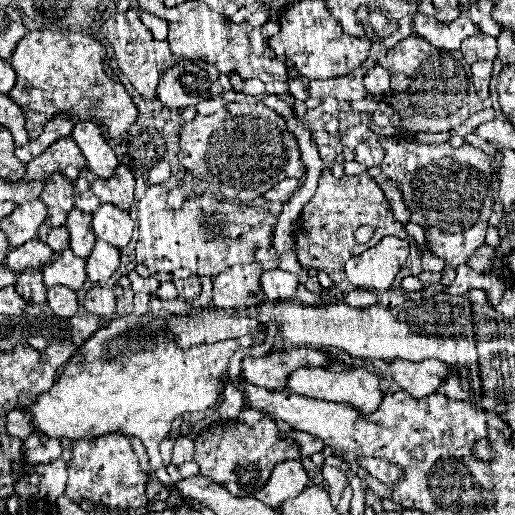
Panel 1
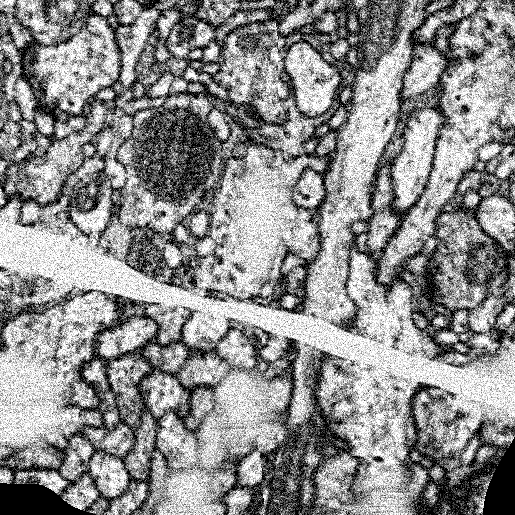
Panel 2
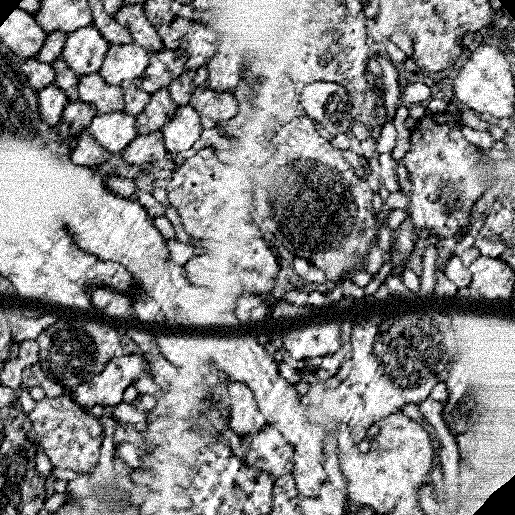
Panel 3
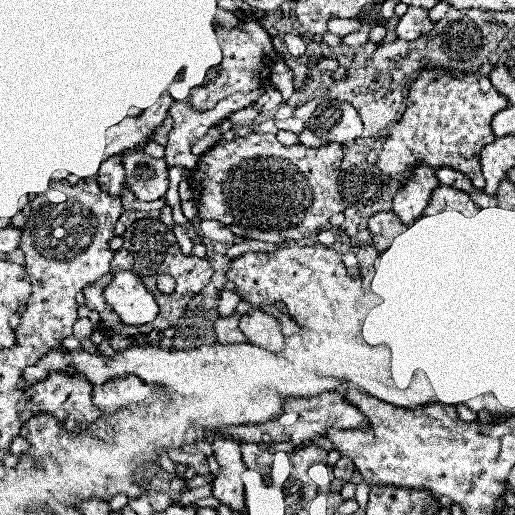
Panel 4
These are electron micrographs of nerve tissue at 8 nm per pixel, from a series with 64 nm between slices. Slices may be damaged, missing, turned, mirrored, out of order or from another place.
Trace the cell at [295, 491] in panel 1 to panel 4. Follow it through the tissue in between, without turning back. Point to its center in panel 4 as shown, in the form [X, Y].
[229, 489]

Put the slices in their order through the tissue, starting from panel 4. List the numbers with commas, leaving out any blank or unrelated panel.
4, 3, 2, 1

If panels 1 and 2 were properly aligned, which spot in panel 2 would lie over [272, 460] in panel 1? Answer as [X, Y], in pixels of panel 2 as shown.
[478, 232]

